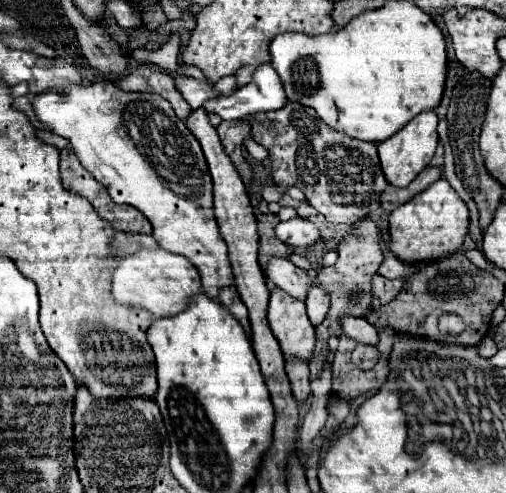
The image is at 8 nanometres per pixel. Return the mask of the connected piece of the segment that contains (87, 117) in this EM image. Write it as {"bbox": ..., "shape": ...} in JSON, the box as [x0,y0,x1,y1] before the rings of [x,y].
{"bbox":[32,81,234,299],"shape":[[[94,81],[74,83],[68,87],[68,91],[50,89],[34,95],[32,107],[44,127],[72,143],[76,157],[94,175],[94,179],[106,185],[116,203],[130,203],[148,217],[154,227],[152,237],[162,249],[184,255],[192,261],[192,265],[200,271],[202,287],[208,297],[218,299],[218,289],[234,283],[226,243],[220,237],[218,223],[214,221],[212,213],[212,179],[200,143],[184,121],[176,117],[174,109],[164,97],[158,97],[156,93],[126,93],[110,81]]]}

